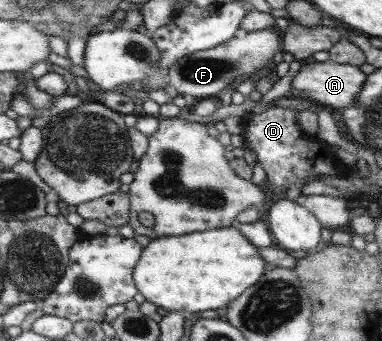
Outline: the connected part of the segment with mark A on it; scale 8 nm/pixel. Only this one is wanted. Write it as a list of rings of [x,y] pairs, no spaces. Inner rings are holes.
[[[328,60],[300,67],[290,80],[293,92],[331,111],[353,103],[366,75],[357,66]]]

